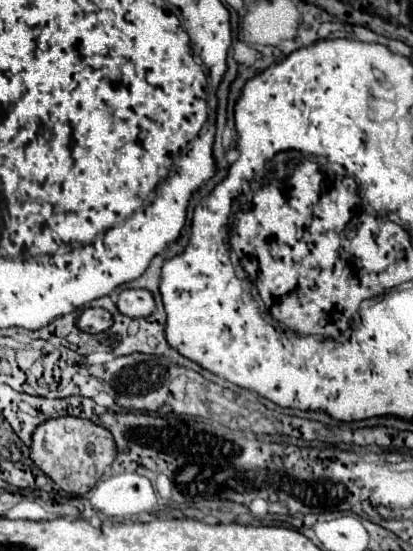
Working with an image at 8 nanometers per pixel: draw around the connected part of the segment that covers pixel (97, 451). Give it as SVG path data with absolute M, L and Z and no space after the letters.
M82 417L48 419L32 433L30 459L40 467L60 489L70 495L86 495L102 477L104 469L116 457L116 443L108 429Z

